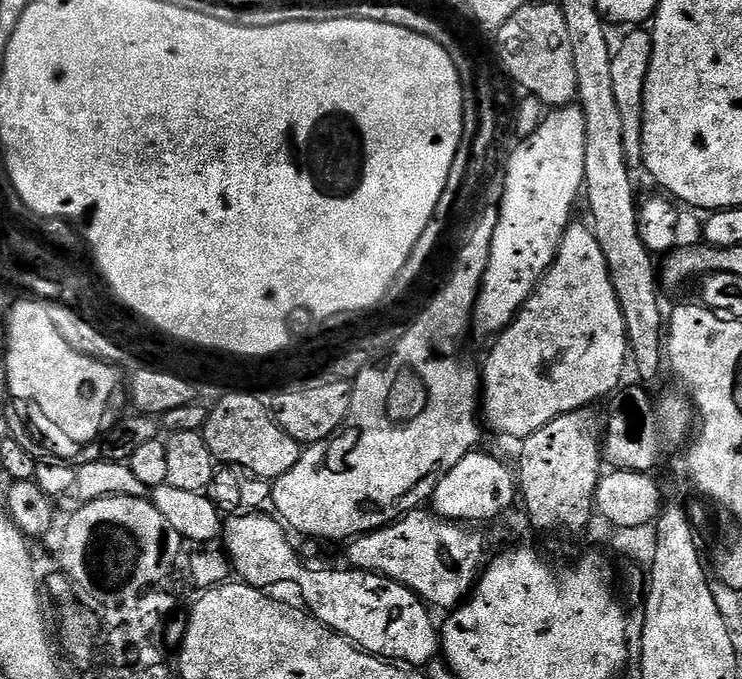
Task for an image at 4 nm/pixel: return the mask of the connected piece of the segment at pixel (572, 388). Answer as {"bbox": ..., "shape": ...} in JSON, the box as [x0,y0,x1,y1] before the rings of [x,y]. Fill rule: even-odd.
{"bbox":[482,220,630,438],"shape":[[[578,220],[569,223],[564,231],[562,242],[556,251],[555,262],[547,270],[547,274],[540,280],[538,287],[532,292],[530,298],[521,308],[520,313],[515,316],[512,323],[495,337],[492,349],[488,352],[488,357],[482,363],[482,420],[496,432],[501,432],[504,436],[517,436],[523,438],[534,434],[546,426],[547,422],[560,417],[564,413],[570,413],[574,409],[589,407],[594,401],[605,396],[609,397],[619,389],[620,375],[624,367],[624,362],[629,357],[630,349],[628,346],[628,331],[625,329],[625,318],[618,304],[617,292],[612,286],[612,279],[609,276],[609,268],[606,266],[605,255],[602,254],[601,246],[597,238],[592,233],[591,227],[587,223],[580,223]]]}

